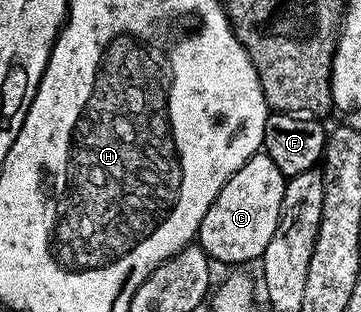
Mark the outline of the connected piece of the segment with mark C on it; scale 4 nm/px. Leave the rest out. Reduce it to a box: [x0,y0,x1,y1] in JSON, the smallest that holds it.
[196,150,286,266]

